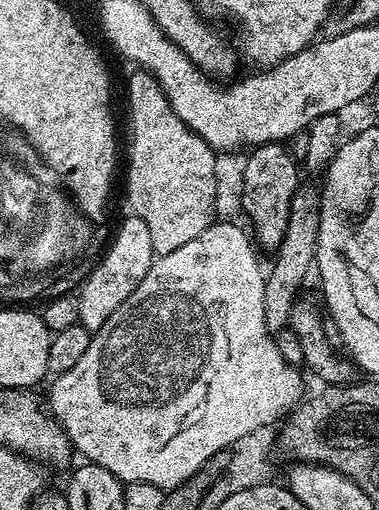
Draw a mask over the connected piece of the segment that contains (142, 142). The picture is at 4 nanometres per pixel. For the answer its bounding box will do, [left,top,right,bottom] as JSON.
[127,69,219,256]

